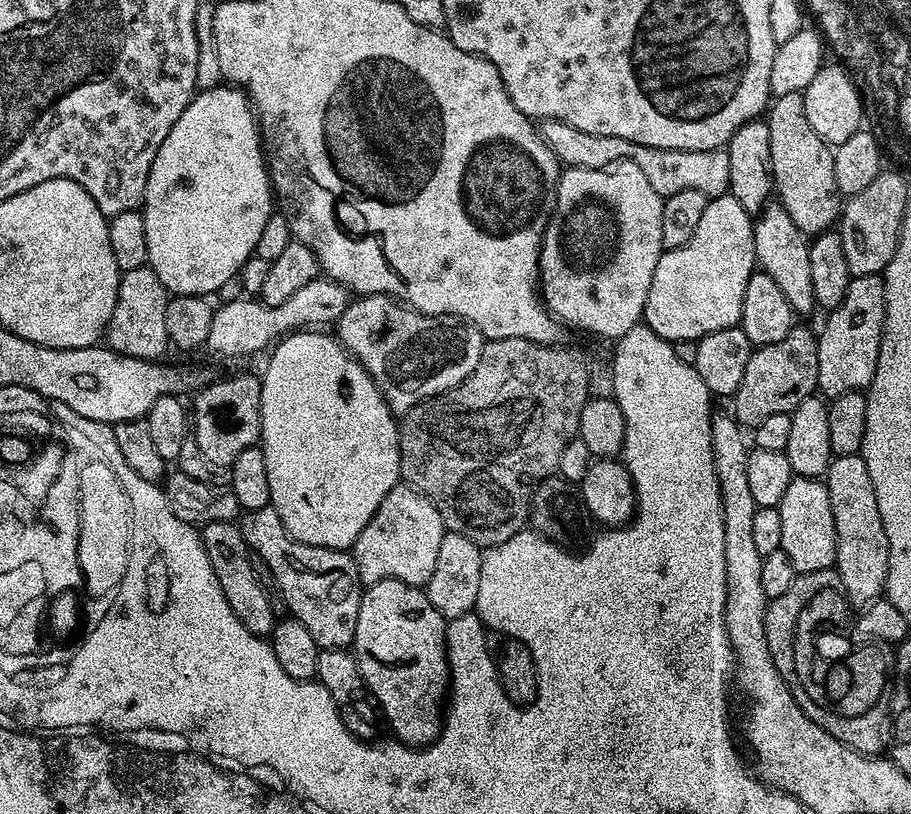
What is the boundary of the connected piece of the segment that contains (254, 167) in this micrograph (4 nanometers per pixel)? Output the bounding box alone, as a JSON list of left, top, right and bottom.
[142,86,274,298]

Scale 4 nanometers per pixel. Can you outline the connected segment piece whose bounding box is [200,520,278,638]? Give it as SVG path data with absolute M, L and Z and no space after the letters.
M227 520L205 524L200 532L200 540L204 544L206 558L210 558L210 566L214 566L214 574L218 574L218 586L222 586L226 602L230 602L230 610L238 614L238 622L242 622L246 630L250 630L258 637L271 637L278 618L270 608L270 598L254 574L250 564L253 551L249 548L239 523Z

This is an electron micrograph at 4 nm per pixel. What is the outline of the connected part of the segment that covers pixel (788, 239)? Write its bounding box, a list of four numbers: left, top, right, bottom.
[752,203,817,313]

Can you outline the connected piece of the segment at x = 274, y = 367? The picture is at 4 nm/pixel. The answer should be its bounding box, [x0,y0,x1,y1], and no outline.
[259,330,401,549]

